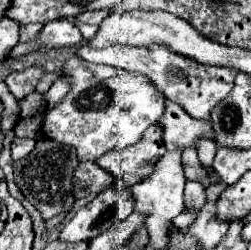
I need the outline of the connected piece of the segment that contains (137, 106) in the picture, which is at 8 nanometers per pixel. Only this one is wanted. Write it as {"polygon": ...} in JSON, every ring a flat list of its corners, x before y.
{"polygon":[[74,55,64,63,60,75,68,77,72,87,58,105,46,111,42,131,48,139,76,149,78,161,96,161,114,147,134,145,134,141,164,113,162,93,138,73,92,65]]}

